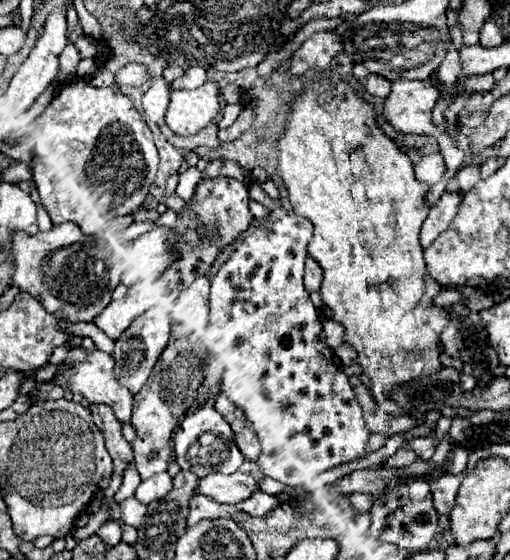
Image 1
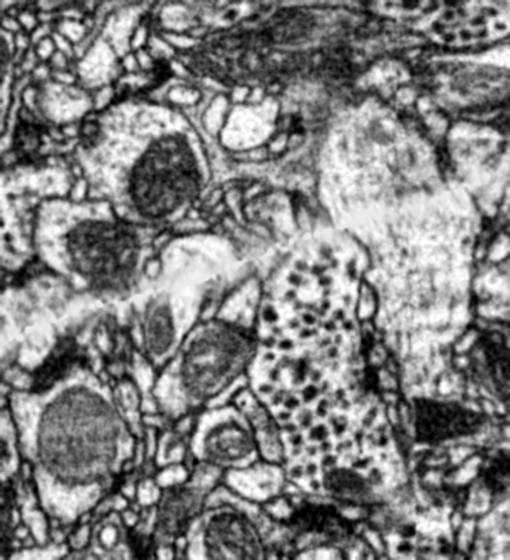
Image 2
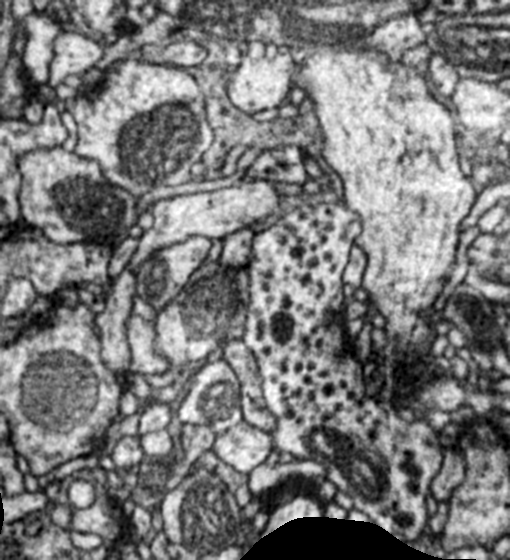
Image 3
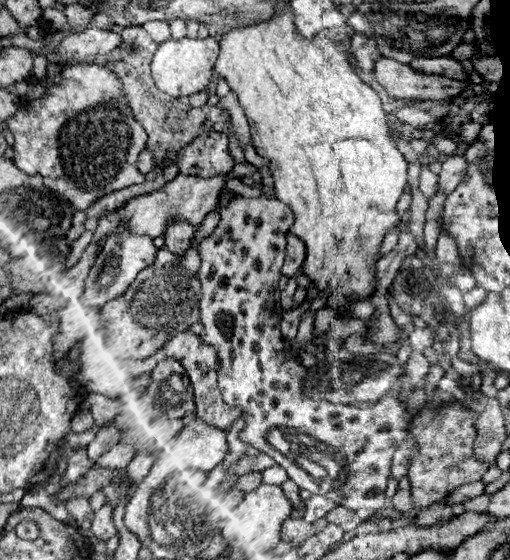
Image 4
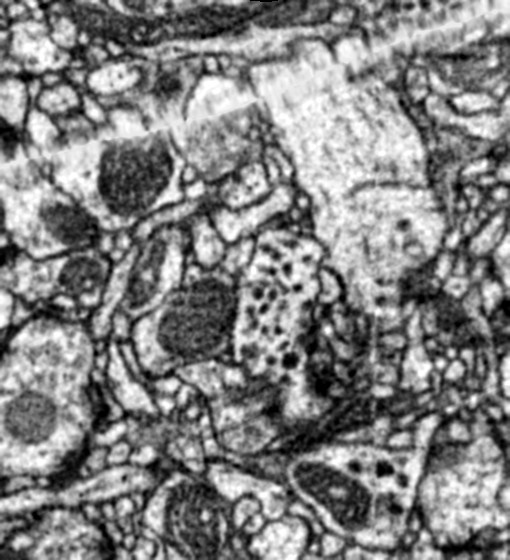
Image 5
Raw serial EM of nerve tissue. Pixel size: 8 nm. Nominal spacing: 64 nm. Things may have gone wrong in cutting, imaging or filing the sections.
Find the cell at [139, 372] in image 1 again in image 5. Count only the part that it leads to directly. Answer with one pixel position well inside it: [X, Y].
[159, 273]

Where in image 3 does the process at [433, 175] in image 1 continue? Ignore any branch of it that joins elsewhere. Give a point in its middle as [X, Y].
[483, 176]

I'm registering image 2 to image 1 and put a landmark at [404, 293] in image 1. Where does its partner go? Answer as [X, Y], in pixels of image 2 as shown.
[443, 328]

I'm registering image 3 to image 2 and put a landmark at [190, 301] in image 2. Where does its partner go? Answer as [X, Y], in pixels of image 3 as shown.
[182, 261]

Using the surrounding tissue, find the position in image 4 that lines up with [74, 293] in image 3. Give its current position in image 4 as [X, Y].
[30, 307]

